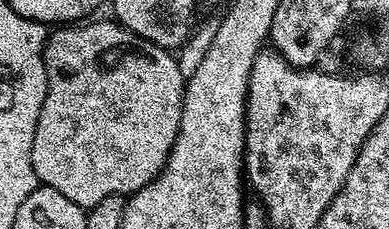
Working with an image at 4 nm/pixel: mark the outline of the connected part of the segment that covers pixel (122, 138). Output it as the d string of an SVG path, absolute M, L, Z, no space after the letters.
M107 19L80 22L75 26L60 26L49 35L48 45L44 47L48 89L46 98L42 102L42 114L38 114L38 126L34 130L34 146L30 150L30 162L34 166L37 181L43 187L58 190L58 194L70 198L70 202L74 202L79 208L85 210L93 208L110 196L129 196L145 188L153 178L160 175L167 164L169 153L172 152L173 143L176 141L181 124L181 107L184 104L186 76L185 73L182 74L177 60L173 57L175 55L169 49L162 48L134 34L128 28L124 28L119 21Z

